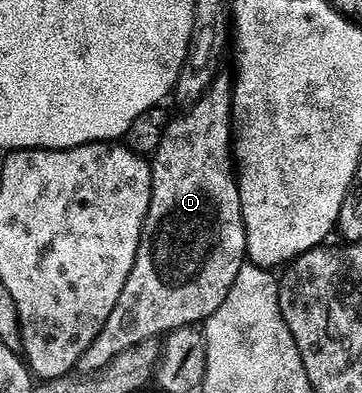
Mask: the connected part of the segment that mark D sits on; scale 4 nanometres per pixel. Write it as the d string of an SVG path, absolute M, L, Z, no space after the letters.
M220 74L212 83L200 101L188 107L183 113L184 116L172 119L171 125L167 128L165 138L161 146L155 152L153 163L151 164L151 209L147 215L147 225L143 227L143 241L137 254L137 262L129 274L129 282L109 318L109 322L101 330L101 334L96 338L93 346L89 348L81 361L81 368L84 373L94 374L107 368L116 360L122 352L137 346L146 340L155 340L156 338L166 337L175 332L178 328L188 326L199 326L207 321L217 311L220 306L229 298L233 286L237 282L237 274L241 274L244 264L248 263L247 255L247 226L243 217L242 194L239 192L239 181L237 179L237 164L233 159L233 117L235 115L235 93L233 91L232 77L226 74Z

